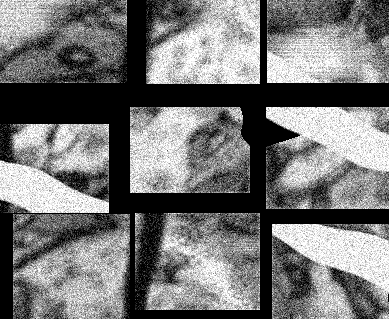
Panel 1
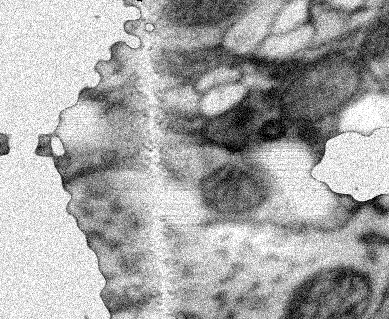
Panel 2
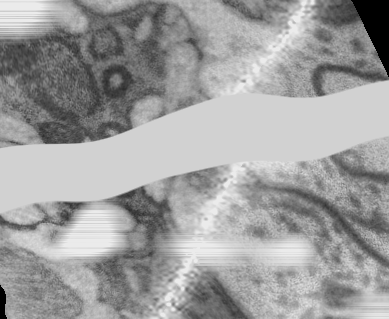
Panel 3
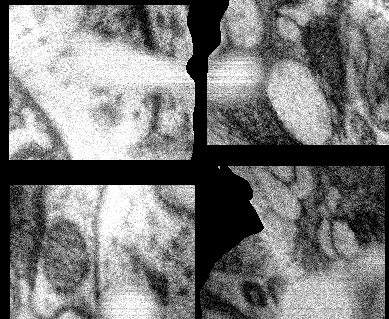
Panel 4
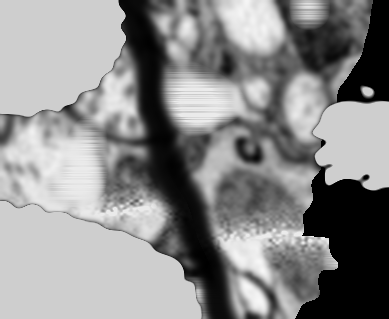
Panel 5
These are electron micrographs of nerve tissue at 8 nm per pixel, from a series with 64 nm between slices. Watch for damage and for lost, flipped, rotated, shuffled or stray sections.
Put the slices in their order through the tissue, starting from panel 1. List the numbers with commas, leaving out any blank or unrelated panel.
1, 3, 5, 2, 4

